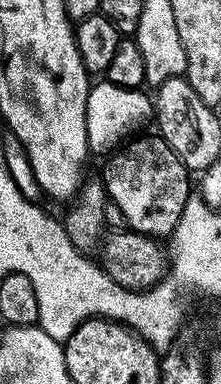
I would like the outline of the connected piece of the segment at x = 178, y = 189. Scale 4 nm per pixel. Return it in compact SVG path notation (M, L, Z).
M152 133L152 135L132 141L130 140L123 148L108 158L110 161L104 173L101 173L103 184L107 186L107 198L117 203L121 213L124 214L126 226L130 230L163 241L177 229L186 201L193 195L193 179L190 171L173 153L173 149L169 147L161 135Z

